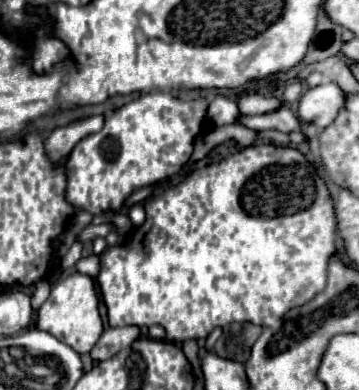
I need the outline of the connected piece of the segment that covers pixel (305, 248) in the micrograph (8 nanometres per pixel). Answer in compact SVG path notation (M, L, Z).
M274 143L250 145L218 163L200 167L200 169L192 171L178 185L172 185L172 187L164 189L164 193L160 193L158 197L148 199L144 203L144 211L146 211L146 221L140 227L132 229L132 233L126 237L124 243L112 245L100 255L100 273L98 273L96 281L100 287L102 299L106 303L106 309L108 309L110 327L160 325L166 329L166 341L170 341L170 343L184 343L188 339L206 339L216 327L222 327L222 325L228 325L234 321L238 321L238 323L248 321L254 325L270 327L276 321L280 321L288 309L304 305L306 301L310 301L316 293L320 293L326 287L328 259L336 251L334 201L330 199L330 193L324 187L322 179L318 177L318 181L316 181L316 173L310 167L308 159L304 159L304 155L292 145L286 145L286 147L280 147Z

